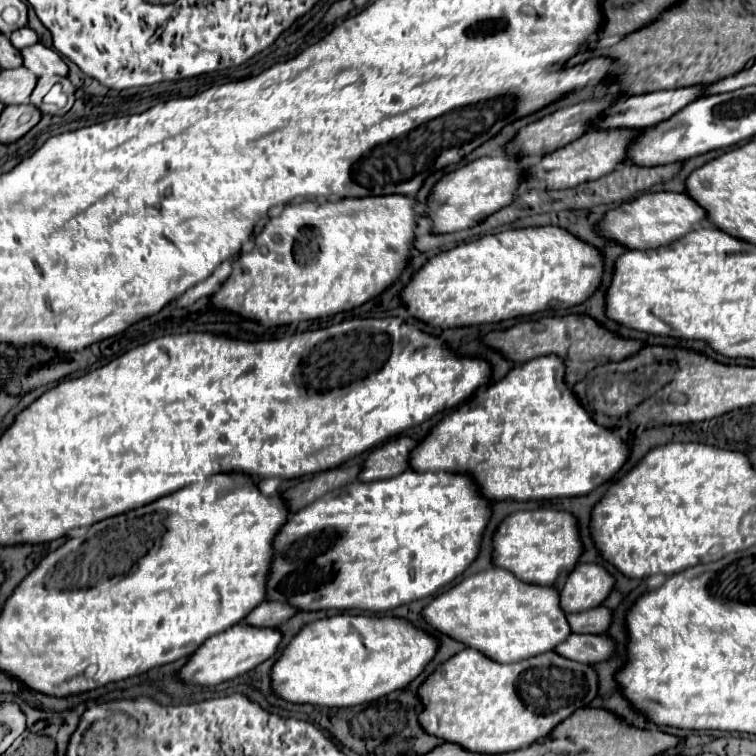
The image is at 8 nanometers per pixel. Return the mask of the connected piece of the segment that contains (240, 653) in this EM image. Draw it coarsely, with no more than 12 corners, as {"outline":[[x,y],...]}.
{"outline":[[249,625],[207,639],[179,669],[185,685],[219,685],[265,659],[277,629]]}

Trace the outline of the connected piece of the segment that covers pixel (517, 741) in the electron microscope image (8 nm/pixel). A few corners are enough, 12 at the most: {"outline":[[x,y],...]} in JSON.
{"outline":[[463,649],[417,689],[427,735],[507,753],[597,695],[553,651]]}

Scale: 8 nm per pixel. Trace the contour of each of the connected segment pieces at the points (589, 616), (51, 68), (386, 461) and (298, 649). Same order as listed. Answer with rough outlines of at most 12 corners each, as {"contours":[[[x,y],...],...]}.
{"contours":[[[605,607],[567,615],[571,633],[603,633],[611,623]],[[43,43],[21,49],[25,67],[43,73],[67,75],[59,53]],[[399,437],[363,461],[357,479],[387,479],[407,471],[415,439]],[[405,619],[307,623],[271,667],[295,705],[413,681],[437,639]]]}

